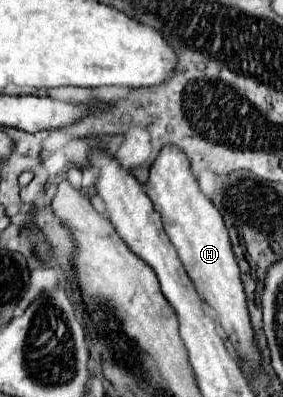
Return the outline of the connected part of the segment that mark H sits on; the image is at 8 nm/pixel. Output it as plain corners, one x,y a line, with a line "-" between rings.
166,145
160,149
156,161
150,167
150,179
146,183
146,193
150,195
154,209
162,215
164,231
178,251
178,257
196,281
196,289
204,295
208,305
214,309
216,321
220,323
226,339
234,345
238,361
246,359
244,367
260,367
260,355
254,345
254,333
250,327
250,317
246,309
246,295
240,283
240,269
230,247
228,229
222,221
220,211
212,201
200,191
196,177
190,171
190,161
180,147

